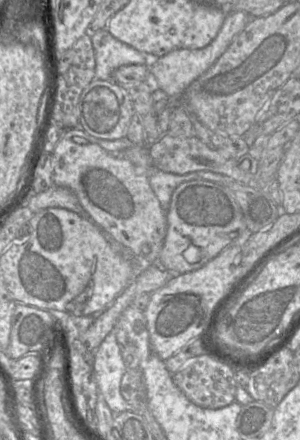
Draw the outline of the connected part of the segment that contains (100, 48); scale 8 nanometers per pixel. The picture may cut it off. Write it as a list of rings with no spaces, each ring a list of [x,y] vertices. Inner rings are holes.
[[[107,29],[90,32],[95,51],[95,79],[114,81],[113,72],[124,65],[147,65],[159,57],[140,52],[113,37]]]

